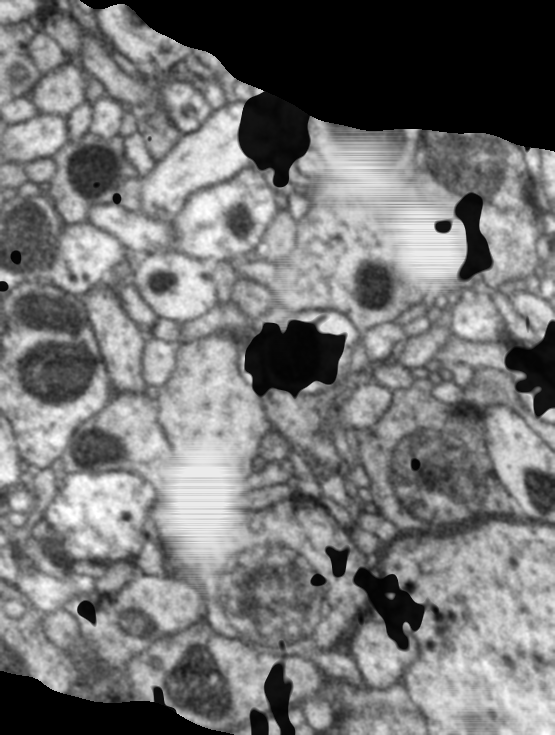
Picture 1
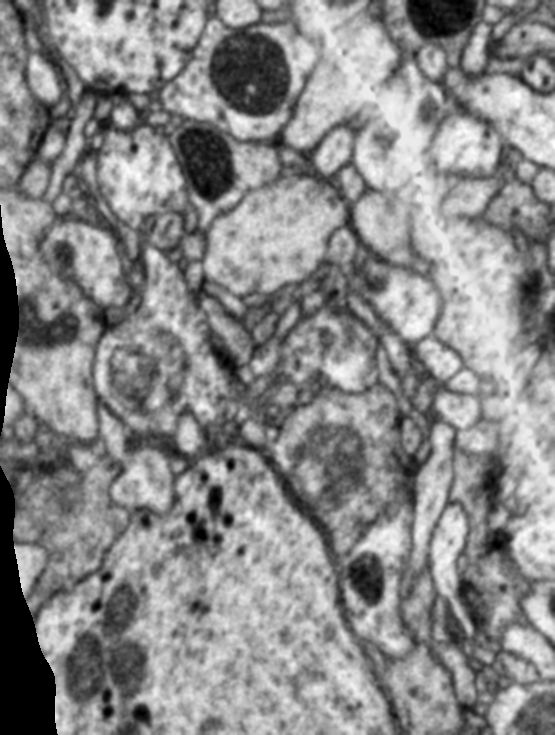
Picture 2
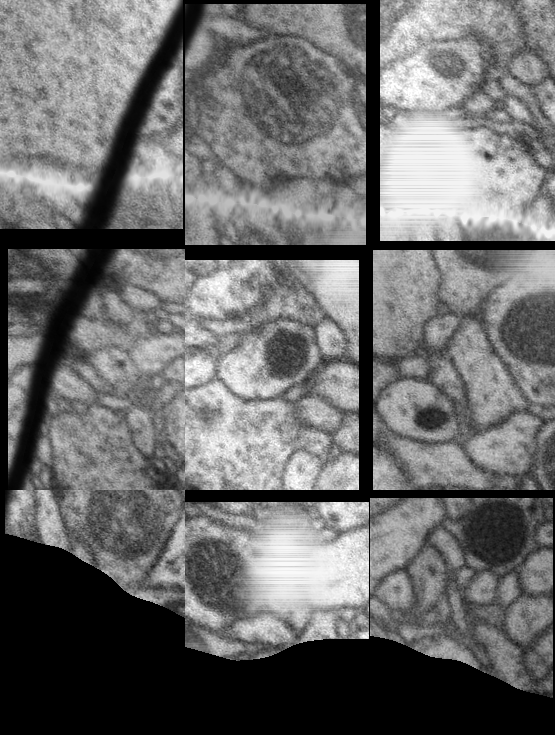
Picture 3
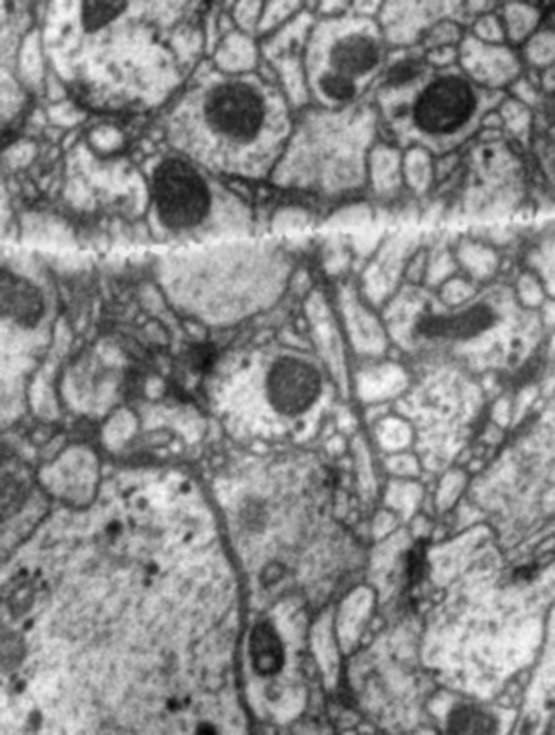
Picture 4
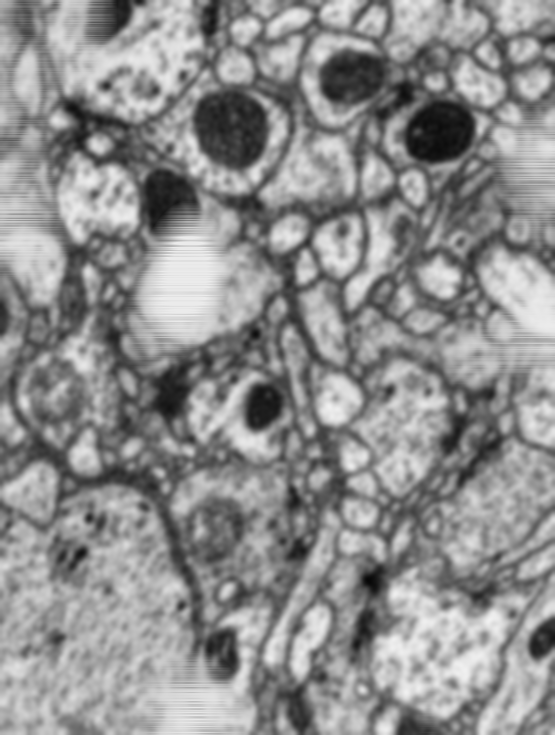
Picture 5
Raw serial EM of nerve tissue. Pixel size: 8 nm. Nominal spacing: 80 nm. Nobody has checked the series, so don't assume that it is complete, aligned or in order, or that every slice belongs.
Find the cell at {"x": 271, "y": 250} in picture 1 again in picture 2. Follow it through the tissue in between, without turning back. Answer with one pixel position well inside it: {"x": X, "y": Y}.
{"x": 470, "y": 198}

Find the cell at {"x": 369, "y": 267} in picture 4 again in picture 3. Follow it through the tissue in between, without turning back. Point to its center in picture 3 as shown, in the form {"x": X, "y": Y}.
{"x": 446, "y": 465}

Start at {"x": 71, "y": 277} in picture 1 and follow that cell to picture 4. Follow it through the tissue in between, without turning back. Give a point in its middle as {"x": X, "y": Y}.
{"x": 385, "y": 162}

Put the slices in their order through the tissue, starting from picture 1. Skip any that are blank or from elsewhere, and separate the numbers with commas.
1, 3, 2, 5, 4

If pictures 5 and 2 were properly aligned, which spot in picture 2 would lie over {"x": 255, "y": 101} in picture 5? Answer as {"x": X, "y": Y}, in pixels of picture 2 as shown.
{"x": 267, "y": 40}

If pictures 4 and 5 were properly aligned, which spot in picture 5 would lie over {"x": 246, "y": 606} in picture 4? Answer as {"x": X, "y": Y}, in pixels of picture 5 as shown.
{"x": 203, "y": 622}

